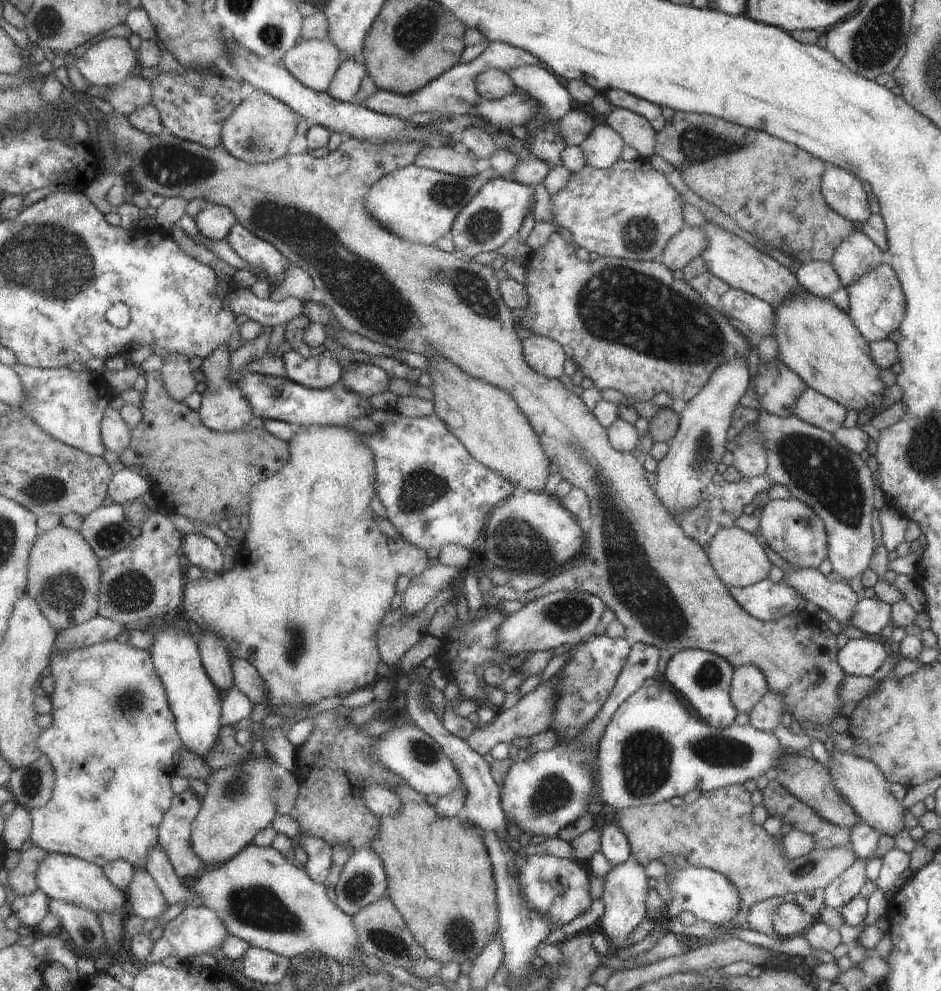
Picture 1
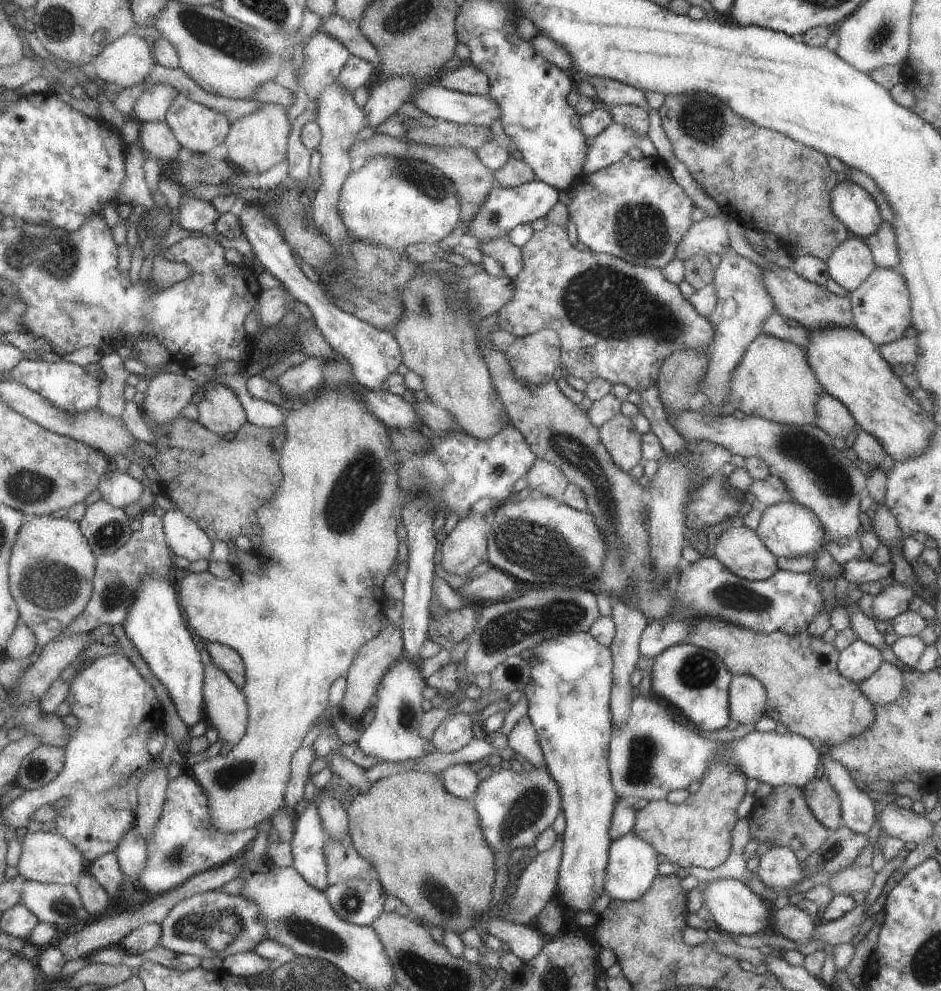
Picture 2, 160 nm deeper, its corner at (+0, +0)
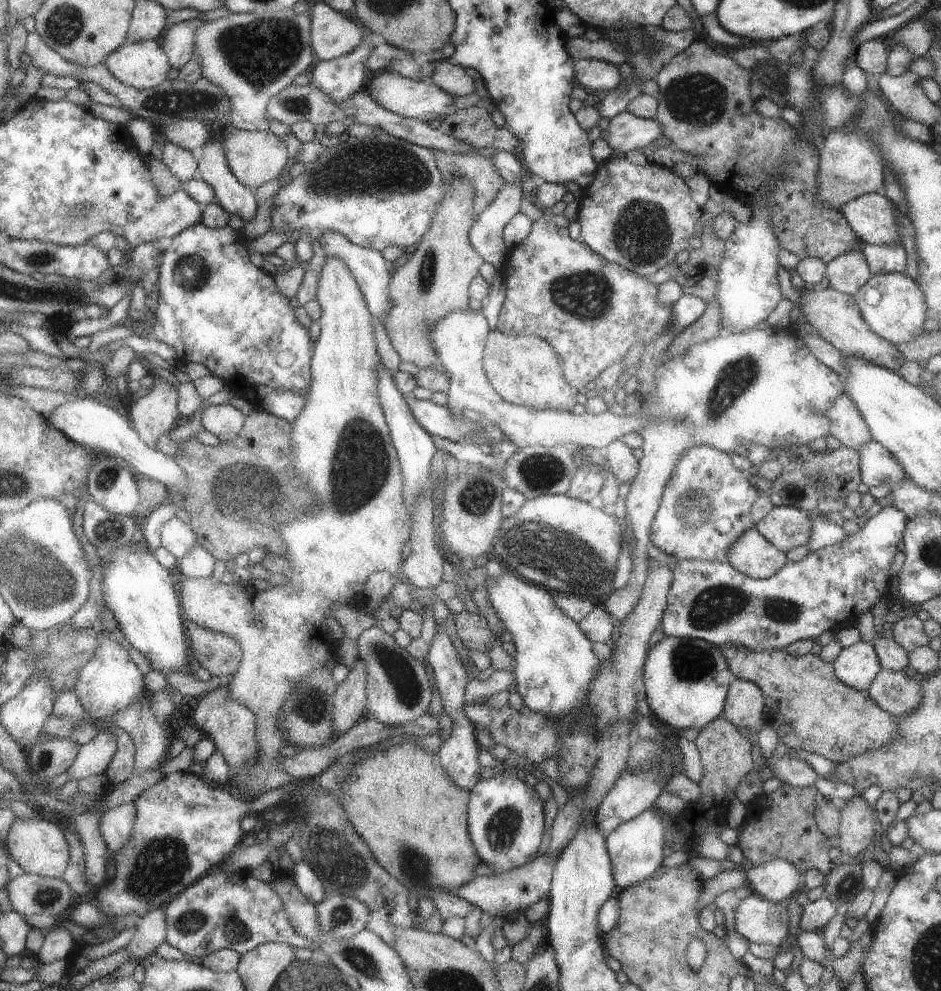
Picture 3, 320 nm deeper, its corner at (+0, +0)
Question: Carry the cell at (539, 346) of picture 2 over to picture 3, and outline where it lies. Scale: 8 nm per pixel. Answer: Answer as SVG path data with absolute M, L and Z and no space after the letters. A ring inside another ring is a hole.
M495 329L487 338L487 350L485 350L484 370L491 385L497 390L497 394L515 405L535 407L541 409L543 406L557 408L559 411L572 411L577 403L579 392L566 380L563 373L562 360L559 360L557 352L547 340L534 335L507 335Z

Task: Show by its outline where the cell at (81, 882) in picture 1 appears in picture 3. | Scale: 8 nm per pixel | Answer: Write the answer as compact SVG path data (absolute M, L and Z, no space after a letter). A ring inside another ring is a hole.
M43 818L17 819L6 838L5 846L10 856L27 874L61 878L71 864L71 846L62 822Z

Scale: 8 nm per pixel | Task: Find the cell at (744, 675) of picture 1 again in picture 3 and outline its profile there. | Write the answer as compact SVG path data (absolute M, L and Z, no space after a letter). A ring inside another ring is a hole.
M733 678L720 716L737 729L748 728L755 736L763 726L763 706L763 694L755 683Z

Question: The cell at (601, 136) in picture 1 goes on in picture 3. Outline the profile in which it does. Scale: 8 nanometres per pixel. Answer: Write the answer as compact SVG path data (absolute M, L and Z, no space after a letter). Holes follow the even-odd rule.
M627 111L621 112L619 116L615 116L609 123L607 132L602 135L613 152L616 151L622 155L626 155L631 150L639 150L643 146L648 146L660 136L662 136L661 126L655 119L641 119Z

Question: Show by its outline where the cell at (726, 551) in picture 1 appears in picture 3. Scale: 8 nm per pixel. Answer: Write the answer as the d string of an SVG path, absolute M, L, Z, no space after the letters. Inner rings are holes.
M752 525L725 550L727 564L751 579L771 577L786 564L785 554L770 546Z

